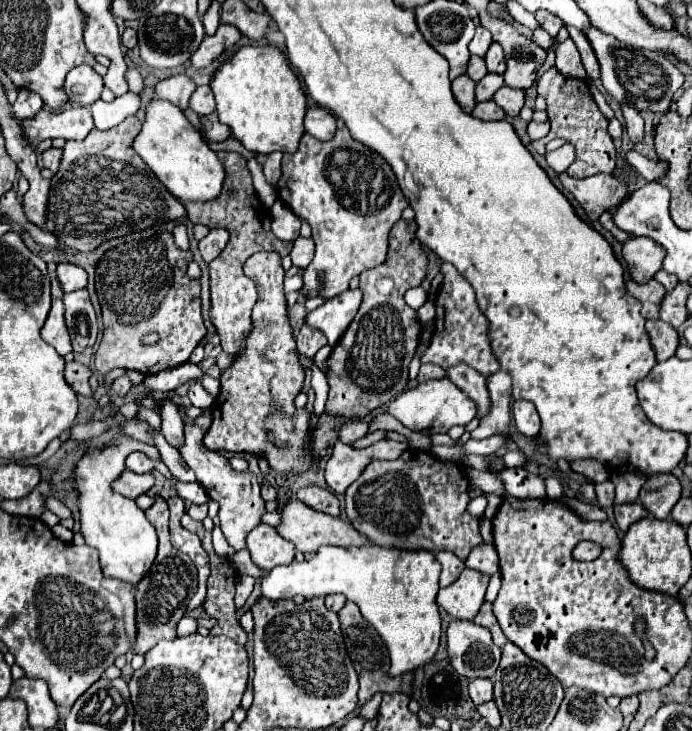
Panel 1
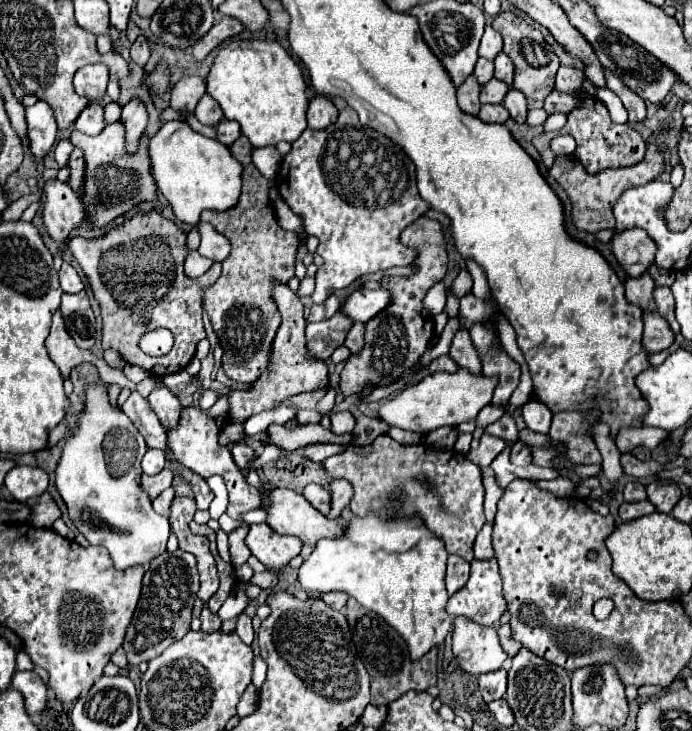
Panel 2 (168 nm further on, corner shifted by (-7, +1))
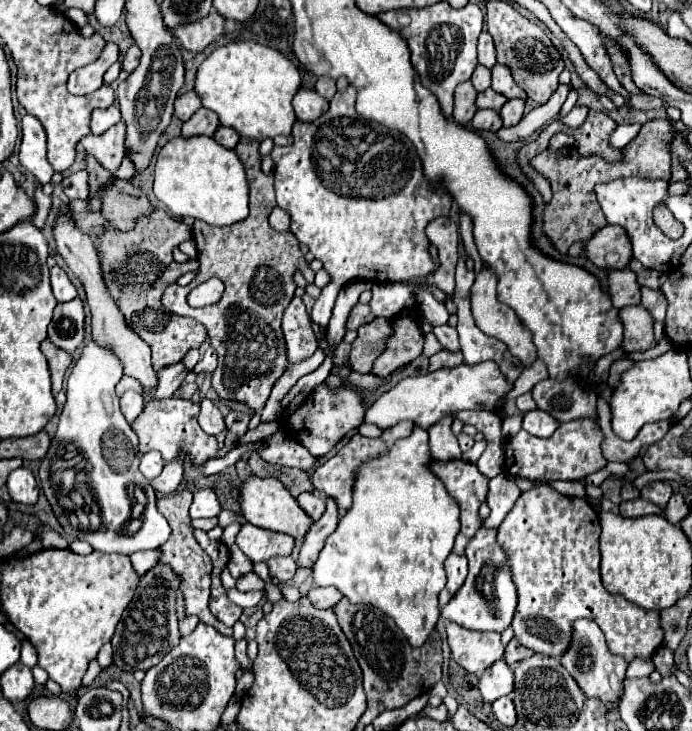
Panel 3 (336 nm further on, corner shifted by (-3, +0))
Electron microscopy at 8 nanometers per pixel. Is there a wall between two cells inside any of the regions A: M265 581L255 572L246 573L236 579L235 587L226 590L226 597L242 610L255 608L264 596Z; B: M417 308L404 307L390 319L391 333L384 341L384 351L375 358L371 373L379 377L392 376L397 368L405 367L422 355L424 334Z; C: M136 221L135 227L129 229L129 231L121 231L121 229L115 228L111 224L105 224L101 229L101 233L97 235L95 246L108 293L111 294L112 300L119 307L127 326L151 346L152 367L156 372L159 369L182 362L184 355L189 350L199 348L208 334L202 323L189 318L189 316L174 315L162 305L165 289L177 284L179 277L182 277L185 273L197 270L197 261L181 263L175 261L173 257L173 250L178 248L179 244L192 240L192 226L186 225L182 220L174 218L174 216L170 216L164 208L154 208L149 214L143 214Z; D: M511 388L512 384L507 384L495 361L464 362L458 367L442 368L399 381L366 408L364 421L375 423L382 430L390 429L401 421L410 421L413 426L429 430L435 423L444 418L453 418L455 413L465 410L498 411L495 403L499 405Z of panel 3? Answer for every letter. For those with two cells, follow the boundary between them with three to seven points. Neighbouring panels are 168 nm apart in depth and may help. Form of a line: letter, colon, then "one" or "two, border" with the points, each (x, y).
A: two, border (235, 587), (244, 591), (263, 591)
B: one
C: one
D: one

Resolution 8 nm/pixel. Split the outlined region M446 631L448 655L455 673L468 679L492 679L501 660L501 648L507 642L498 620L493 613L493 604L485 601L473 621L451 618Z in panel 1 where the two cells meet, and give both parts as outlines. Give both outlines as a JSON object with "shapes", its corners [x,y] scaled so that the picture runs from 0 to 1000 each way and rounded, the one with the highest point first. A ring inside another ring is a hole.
{"shapes":[[[[701,822],[695,828],[694,837],[685,844],[684,851],[705,860],[707,866],[710,866],[711,876],[714,876],[715,882],[720,882],[720,885],[725,886],[733,878],[733,873],[728,870],[720,848],[714,843],[711,825]]],[[[652,845],[645,863],[647,896],[658,921],[676,929],[711,929],[720,917],[724,903],[724,886],[715,882],[710,866],[684,850]]]]}

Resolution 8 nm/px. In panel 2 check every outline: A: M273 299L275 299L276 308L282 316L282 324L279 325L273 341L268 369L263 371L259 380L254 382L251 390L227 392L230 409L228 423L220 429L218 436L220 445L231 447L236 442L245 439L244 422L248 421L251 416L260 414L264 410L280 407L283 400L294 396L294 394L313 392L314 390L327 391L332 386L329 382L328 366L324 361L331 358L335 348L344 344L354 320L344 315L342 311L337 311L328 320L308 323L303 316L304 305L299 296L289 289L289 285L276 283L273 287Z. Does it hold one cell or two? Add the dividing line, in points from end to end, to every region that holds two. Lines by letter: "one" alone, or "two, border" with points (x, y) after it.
A: two, border (308, 323), (305, 327), (306, 347), (311, 355), (319, 357), (323, 361)

